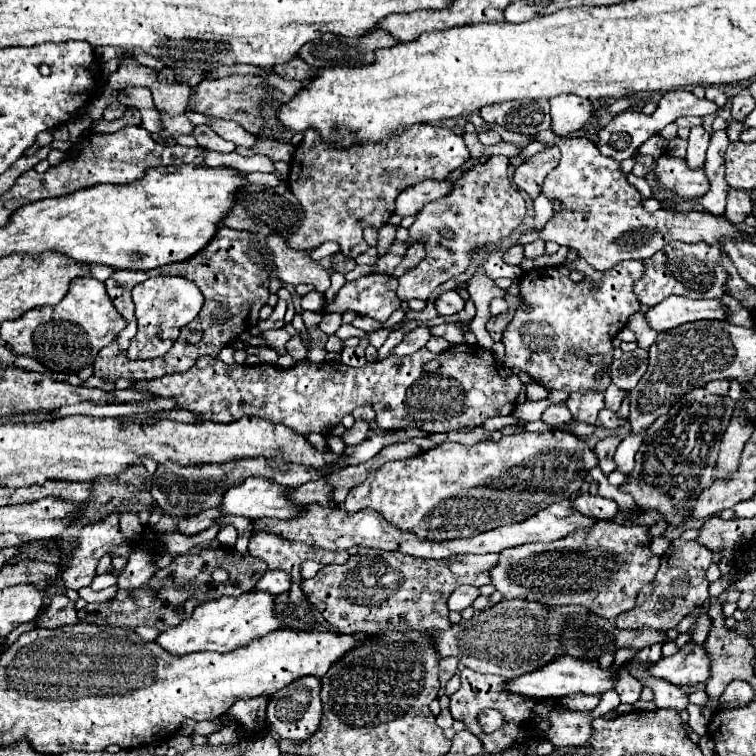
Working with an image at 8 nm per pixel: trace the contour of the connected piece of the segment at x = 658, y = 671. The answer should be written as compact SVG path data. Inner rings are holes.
M688 642L678 650L678 654L658 660L650 668L650 674L676 686L706 684L710 680L710 658L702 644Z

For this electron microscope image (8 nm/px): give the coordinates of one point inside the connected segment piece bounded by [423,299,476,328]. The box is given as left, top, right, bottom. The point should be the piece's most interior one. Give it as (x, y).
(467, 314)

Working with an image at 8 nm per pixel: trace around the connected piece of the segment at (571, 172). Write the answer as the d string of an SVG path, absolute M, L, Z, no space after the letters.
M488 124L496 130L502 140L520 148L530 142L556 145L562 152L562 160L558 168L554 168L544 184L542 194L548 200L556 200L562 210L554 212L550 222L538 234L542 240L552 240L560 246L574 248L580 258L584 258L594 270L604 272L614 268L624 260L646 260L658 250L662 250L668 242L710 242L718 244L718 238L738 238L738 234L746 234L738 230L726 218L718 218L706 212L678 212L678 210L656 210L654 214L646 212L638 202L638 190L626 180L626 174L620 170L620 162L606 158L598 152L598 148L586 138L560 138L551 130L543 130L534 135L523 135L510 132L502 126Z

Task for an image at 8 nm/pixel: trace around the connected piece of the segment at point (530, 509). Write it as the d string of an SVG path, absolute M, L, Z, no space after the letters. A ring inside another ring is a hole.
M560 430L544 434L522 432L476 446L444 442L420 456L386 462L382 468L370 472L362 484L348 492L344 510L348 514L364 508L376 510L388 524L402 532L412 532L422 540L446 542L472 538L480 532L524 522L546 506L576 496L586 474L596 466L598 456L594 450L584 440ZM536 484L540 484L540 502L532 500L538 494Z

